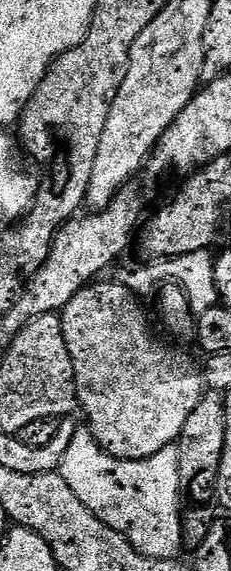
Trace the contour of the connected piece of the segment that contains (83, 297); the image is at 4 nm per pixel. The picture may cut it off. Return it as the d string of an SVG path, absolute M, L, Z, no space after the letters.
M114 280L103 281L86 285L81 291L77 291L77 295L73 295L73 299L69 299L69 303L61 311L63 318L63 334L65 335L65 343L69 347L69 355L71 362L75 368L75 380L77 382L77 401L81 406L81 413L87 416L86 424L89 426L91 433L95 437L95 441L109 455L113 455L122 461L140 461L146 457L157 455L163 449L170 449L180 440L182 429L189 420L189 415L193 414L198 403L205 396L205 377L195 366L195 361L187 353L182 353L179 349L174 349L171 345L166 345L163 341L155 338L155 333L151 330L151 325L147 322L147 313L143 310L144 303L138 296L128 290L125 286L116 283Z

